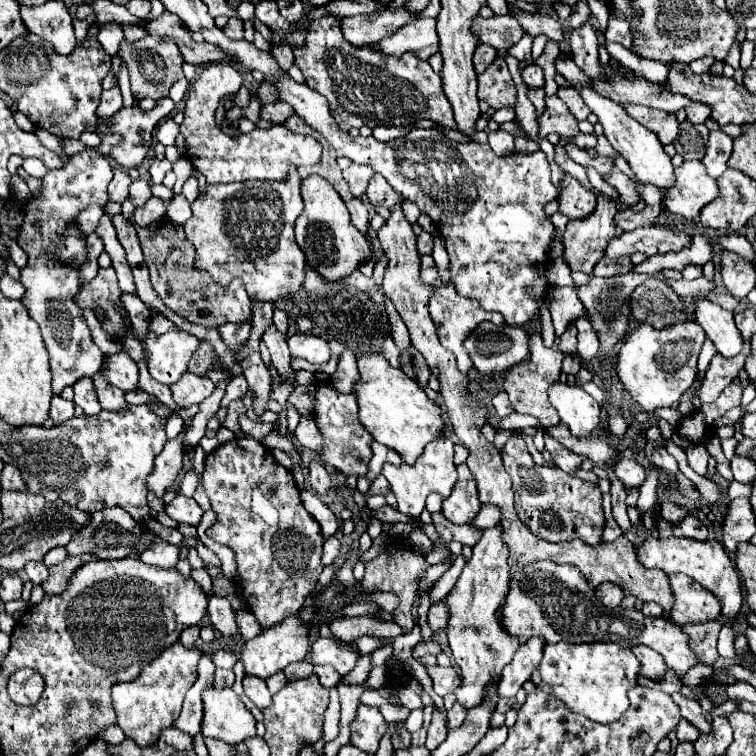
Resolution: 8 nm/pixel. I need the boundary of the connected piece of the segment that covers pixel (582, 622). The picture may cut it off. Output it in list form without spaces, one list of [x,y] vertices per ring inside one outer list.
[[[536,561],[510,581],[510,591],[502,605],[502,625],[522,641],[540,635],[548,643],[616,643],[620,647],[646,645],[658,651],[668,669],[684,675],[700,659],[690,649],[690,637],[668,619],[644,617],[636,609],[606,609],[596,599],[584,577],[574,565],[558,565],[554,561]]]

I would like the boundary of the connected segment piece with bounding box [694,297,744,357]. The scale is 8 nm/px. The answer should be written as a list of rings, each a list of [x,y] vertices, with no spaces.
[[[694,297],[694,321],[706,331],[706,337],[716,345],[724,357],[736,357],[742,351],[742,335],[734,325],[732,311],[708,301],[706,297]]]

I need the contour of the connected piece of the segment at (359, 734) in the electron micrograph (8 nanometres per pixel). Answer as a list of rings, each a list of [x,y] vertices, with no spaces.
[[[360,705],[358,715],[350,725],[350,743],[354,747],[374,755],[386,729],[388,729],[388,725],[376,707]]]

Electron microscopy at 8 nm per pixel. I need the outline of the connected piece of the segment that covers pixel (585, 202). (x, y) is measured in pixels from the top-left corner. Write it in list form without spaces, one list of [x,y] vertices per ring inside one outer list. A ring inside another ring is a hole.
[[[566,175],[562,181],[560,189],[560,213],[564,213],[568,219],[578,219],[578,217],[588,217],[594,211],[594,201],[596,195],[582,187],[572,175]]]

